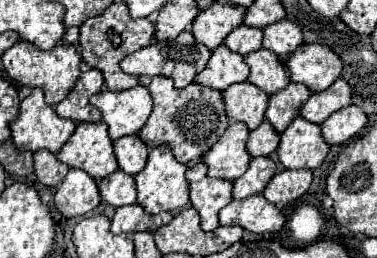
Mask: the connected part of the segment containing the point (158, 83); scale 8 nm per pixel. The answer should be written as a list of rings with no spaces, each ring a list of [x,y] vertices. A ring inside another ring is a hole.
[[[155,76],[149,84],[149,92],[153,98],[153,112],[147,124],[141,128],[139,136],[149,148],[157,148],[161,144],[169,146],[173,156],[181,164],[199,162],[213,148],[213,144],[223,136],[223,130],[229,128],[221,90],[197,82],[191,82],[189,86],[177,90],[171,78]]]

